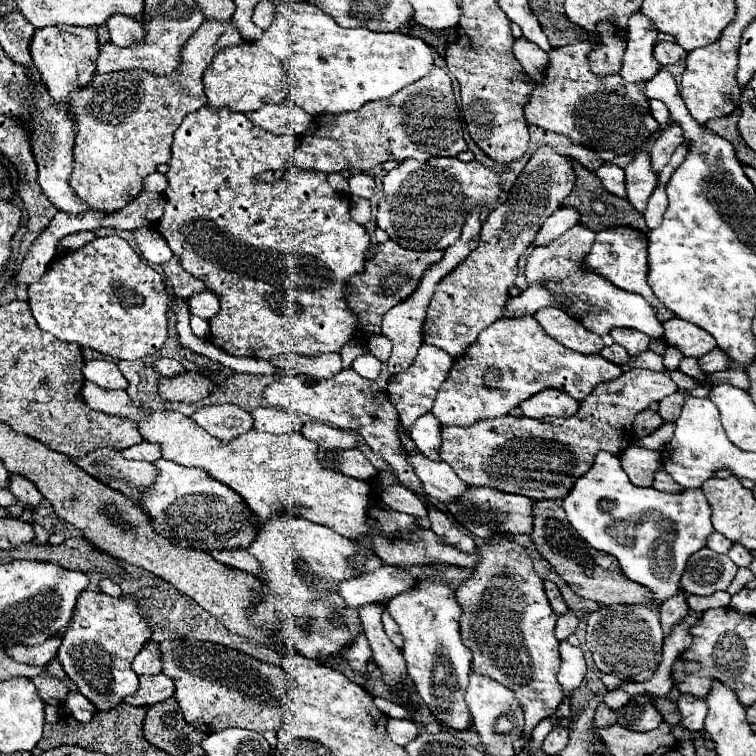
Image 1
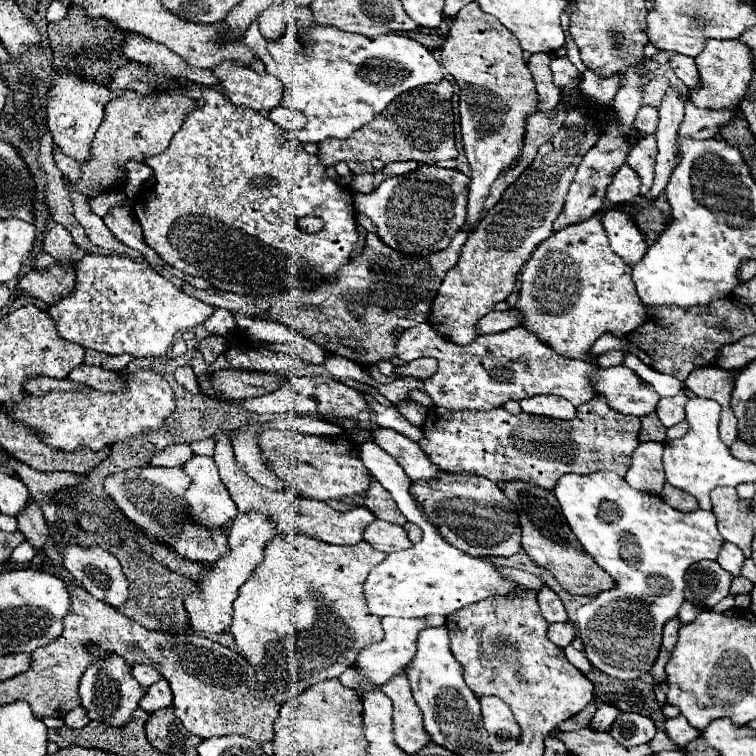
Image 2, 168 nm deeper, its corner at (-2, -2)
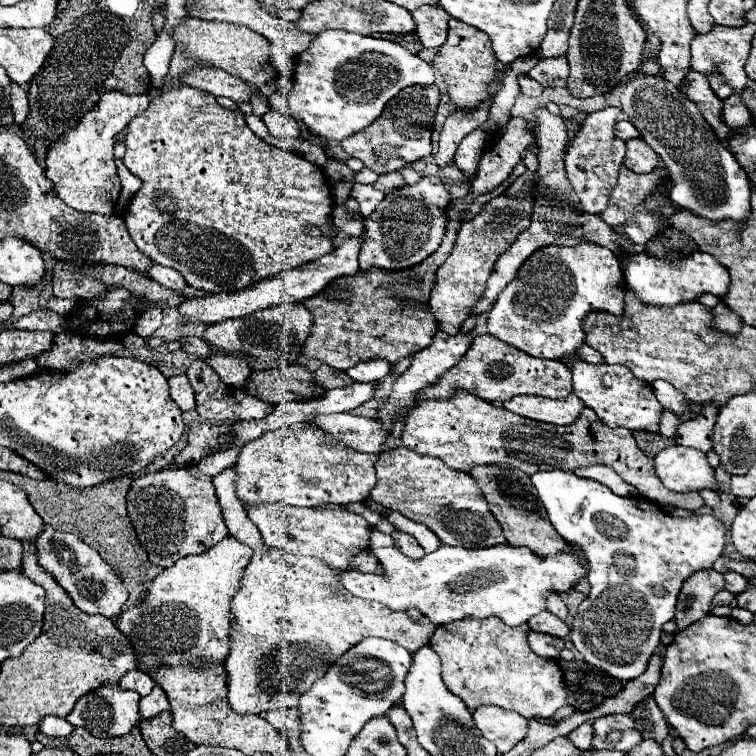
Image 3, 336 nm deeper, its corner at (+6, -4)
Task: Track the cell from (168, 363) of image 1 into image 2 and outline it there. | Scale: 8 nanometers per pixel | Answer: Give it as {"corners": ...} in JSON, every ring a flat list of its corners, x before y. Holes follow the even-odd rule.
{"corners":[[182,366,182,368,178,368,174,376,176,376,176,382,178,382,180,386,184,386,188,392,192,392,192,394,200,392,200,386,198,386,196,374,194,374,194,370,192,370,190,366]]}

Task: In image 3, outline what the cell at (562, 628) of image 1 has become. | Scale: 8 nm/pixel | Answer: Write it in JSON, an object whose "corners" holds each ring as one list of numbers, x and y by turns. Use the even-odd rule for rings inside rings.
{"corners":[[532,632,526,634,526,642,530,644,532,652,542,656,542,658,550,658,550,660,558,660,560,658,560,650,564,650,564,640,542,634,542,632]]}

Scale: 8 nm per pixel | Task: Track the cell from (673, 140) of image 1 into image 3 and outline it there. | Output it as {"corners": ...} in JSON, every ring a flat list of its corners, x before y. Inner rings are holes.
{"corners":[[734,92,730,98,724,100,724,110,722,110,724,122,732,128,740,128,740,126,752,126,752,116,748,114,748,108,744,106,740,92]]}

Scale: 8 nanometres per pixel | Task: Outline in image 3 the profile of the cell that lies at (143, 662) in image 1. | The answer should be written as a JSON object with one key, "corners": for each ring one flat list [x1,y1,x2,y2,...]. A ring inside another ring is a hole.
{"corners":[[134,670,134,672,128,672,120,682,118,682,120,688,128,688,128,690,134,690,138,692,140,696,148,696,152,692,152,688,156,686,156,682,142,670]]}

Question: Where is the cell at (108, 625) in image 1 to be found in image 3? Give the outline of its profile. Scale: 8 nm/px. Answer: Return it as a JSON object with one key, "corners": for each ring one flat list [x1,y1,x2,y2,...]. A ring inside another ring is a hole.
{"corners":[[102,686,96,692,86,694,84,698,80,698,80,702,76,702,72,714,66,716,66,720,72,726,82,726,86,728,92,736,98,738,112,738,112,736,124,736,128,734,132,728,138,726,140,722,140,712,138,712,138,700,140,696,136,692,130,690,120,690,118,686]]}

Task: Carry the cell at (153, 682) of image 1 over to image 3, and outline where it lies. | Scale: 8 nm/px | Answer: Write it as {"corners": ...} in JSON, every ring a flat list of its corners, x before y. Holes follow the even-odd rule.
{"corners":[[154,686,154,690,148,696,140,698,140,716,142,718,152,718,168,708,170,708,170,704,166,698,166,692,160,686]]}

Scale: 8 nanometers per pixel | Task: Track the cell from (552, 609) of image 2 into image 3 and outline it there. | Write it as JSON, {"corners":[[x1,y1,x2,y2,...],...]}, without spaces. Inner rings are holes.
{"corners":[[548,610,536,614,528,624,530,624,530,630,544,632,544,634,550,634,550,636,556,636,562,640,566,640,570,634,570,628,562,620,558,620,554,614,550,614]]}

